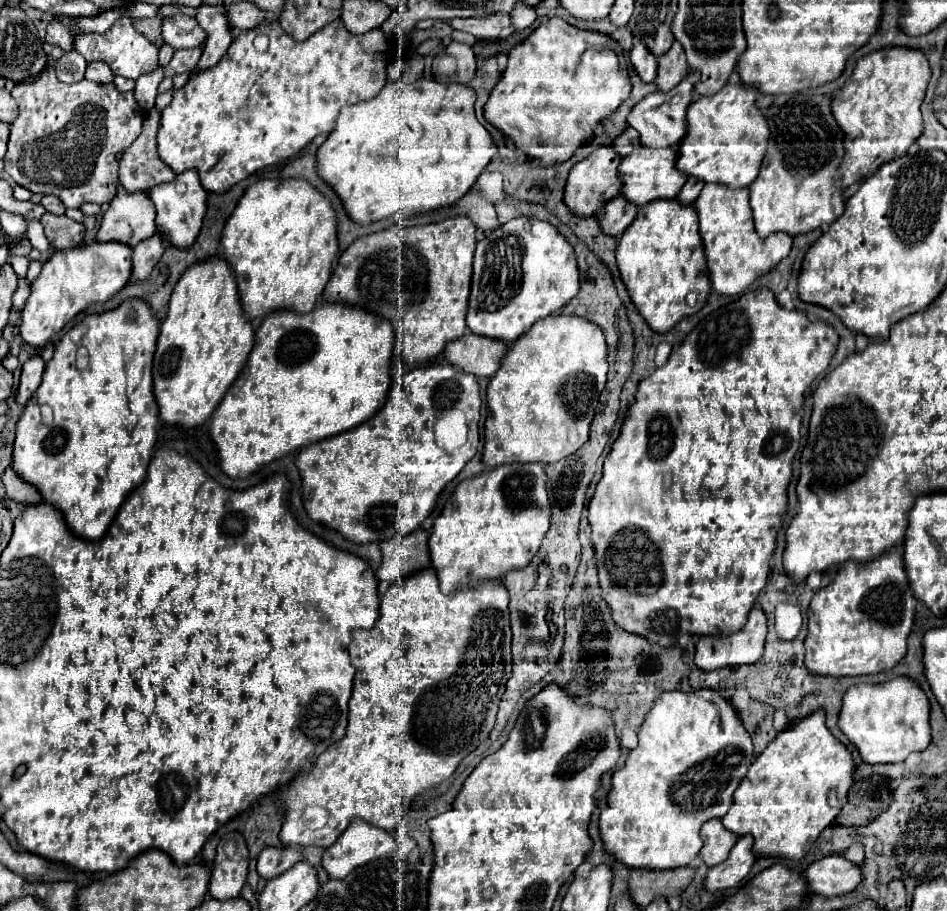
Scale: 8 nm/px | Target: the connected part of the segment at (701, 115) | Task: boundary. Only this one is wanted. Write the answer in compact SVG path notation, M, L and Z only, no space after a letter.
M724 85L712 97L700 97L688 107L688 135L678 145L678 171L704 183L724 183L728 187L748 187L760 169L768 145L768 123L756 107L754 87Z

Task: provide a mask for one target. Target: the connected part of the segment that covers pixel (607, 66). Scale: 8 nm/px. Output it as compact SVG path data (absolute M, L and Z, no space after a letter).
M552 17L508 53L508 67L490 93L484 117L528 159L540 161L540 165L548 167L570 159L572 153L592 137L594 127L612 115L624 99L628 99L630 89L632 85L628 81L624 53L614 39L602 33L576 29L560 17Z

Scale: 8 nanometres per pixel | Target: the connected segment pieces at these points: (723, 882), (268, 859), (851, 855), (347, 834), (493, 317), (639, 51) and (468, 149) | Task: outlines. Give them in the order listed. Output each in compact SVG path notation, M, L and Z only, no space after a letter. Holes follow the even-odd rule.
M738 839L730 851L730 857L724 863L708 869L704 877L704 889L708 893L716 893L736 887L748 875L754 861L756 859L752 859L752 839Z
M266 847L258 857L256 871L262 879L274 879L276 875L282 875L298 861L300 861L300 849L296 847L284 847L284 849Z
M854 843L846 853L844 853L844 857L848 859L848 861L852 861L852 863L864 863L864 845L862 843Z
M354 819L348 829L338 837L338 841L322 853L322 869L328 873L330 879L344 879L352 869L370 863L380 857L388 857L400 851L400 859L408 859L408 855L416 849L416 843L410 837L402 837L396 833L386 833L380 827L374 827L368 821Z
M512 219L478 241L466 325L472 333L514 343L538 319L560 311L580 289L570 243L550 223ZM512 285L516 295L512 297Z
M634 41L632 49L628 51L628 57L630 57L630 63L636 69L638 77L644 83L652 83L654 77L656 77L656 67L658 67L656 57L640 41Z
M428 79L416 83L386 83L374 99L340 109L336 129L316 151L316 173L340 197L348 217L362 225L392 215L412 217L454 205L470 191L478 175L498 153L490 133L474 115L474 101L476 93L458 83L438 83Z

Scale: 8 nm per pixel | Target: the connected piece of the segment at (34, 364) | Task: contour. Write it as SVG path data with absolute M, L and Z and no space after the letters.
M30 357L24 363L22 375L20 375L18 393L16 393L16 403L24 405L32 397L32 393L36 393L38 385L42 383L42 373L44 373L44 361L42 361L42 357Z

